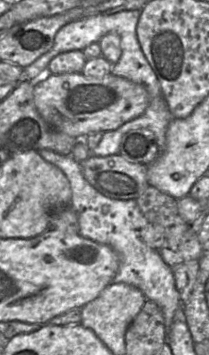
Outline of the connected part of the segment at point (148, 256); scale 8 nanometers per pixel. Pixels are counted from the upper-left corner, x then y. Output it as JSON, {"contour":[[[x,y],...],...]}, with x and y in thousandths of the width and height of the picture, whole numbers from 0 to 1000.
{"contour":[[[225,420],[187,423],[177,428],[220,454],[282,470],[325,501],[344,541],[335,583],[349,586],[373,606],[378,659],[455,682],[517,690],[560,713],[569,727],[569,755],[536,794],[636,803],[670,814],[708,845],[742,851],[780,882],[799,949],[799,935],[828,907],[837,876],[866,859],[866,839],[837,803],[823,752],[780,732],[756,704],[718,699],[670,670],[675,651],[713,625],[679,603],[651,561],[536,561],[464,538],[407,504],[392,490],[383,459],[359,454],[340,437],[292,437]]]}

